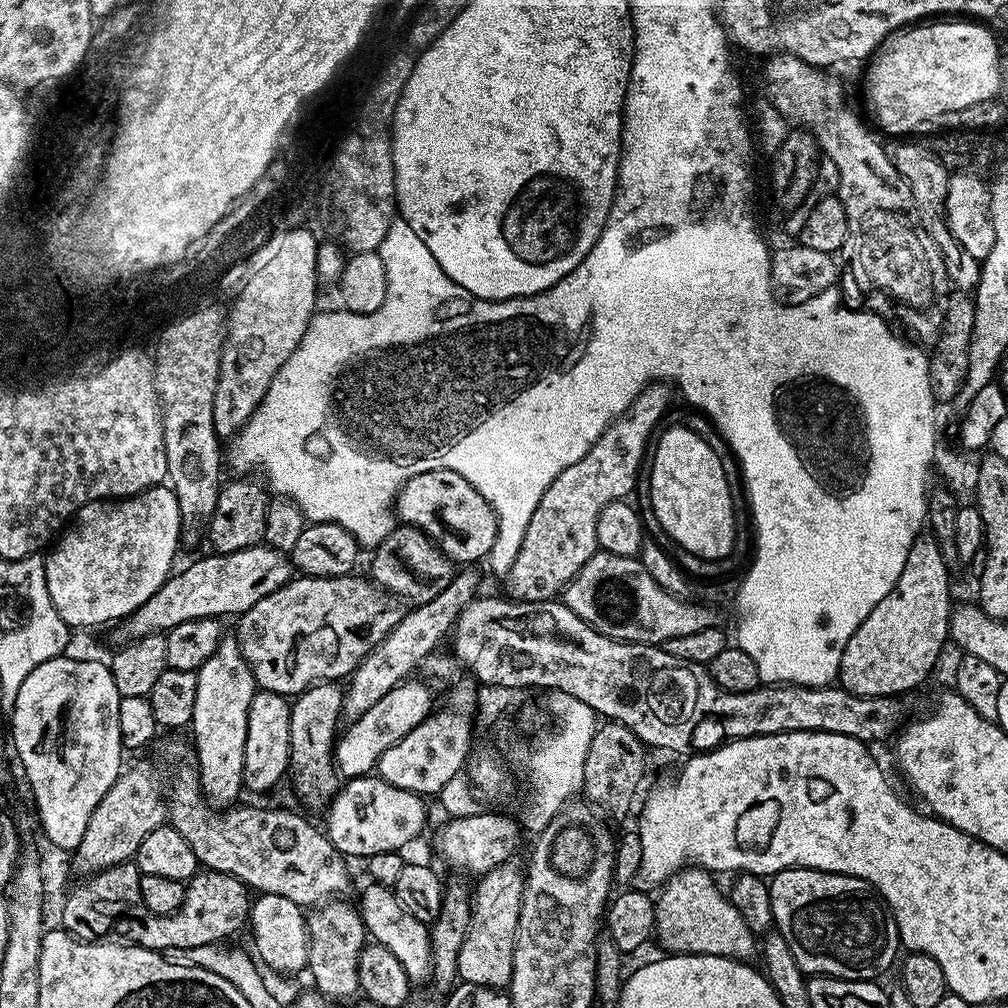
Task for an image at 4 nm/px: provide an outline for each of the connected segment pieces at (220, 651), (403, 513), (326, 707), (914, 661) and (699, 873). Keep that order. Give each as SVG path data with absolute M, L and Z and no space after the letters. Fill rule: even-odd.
M228 634L217 644L214 654L196 671L198 695L194 697L194 714L190 725L196 749L196 766L200 769L200 791L217 810L235 805L244 788L246 722L250 702L256 697L256 680L240 653L235 635Z
M439 468L409 476L396 493L394 512L401 525L422 530L449 560L460 566L472 566L468 564L483 556L485 559L496 541L496 518L492 515L492 508L478 490L454 470Z
M321 682L301 692L290 704L290 781L296 796L308 808L323 809L342 787L336 773L334 745L337 743L336 719L339 721L344 707L344 688L336 682ZM333 743L333 744L332 744ZM333 750L333 758L332 758ZM333 760L333 761L332 761Z
M931 534L917 535L910 546L910 554L906 554L906 566L902 566L902 574L898 574L898 582L862 618L862 626L854 630L850 642L846 642L846 650L842 650L840 659L839 687L845 688L855 696L898 696L908 694L932 675L932 668L938 662L939 652L949 643L949 616L954 606L950 601L950 573L942 560L938 542Z
M685 866L679 872L669 877L659 889L655 897L656 905L656 931L655 939L660 939L660 944L672 954L695 954L698 956L729 956L732 960L751 961L752 951L757 951L757 937L742 922L742 914L732 905L731 899L727 895L720 893L720 888L716 885L717 877L713 873L699 866Z

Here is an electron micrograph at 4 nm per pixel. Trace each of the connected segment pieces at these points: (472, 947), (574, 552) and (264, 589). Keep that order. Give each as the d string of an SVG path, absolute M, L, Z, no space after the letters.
M501 866L485 872L479 877L480 884L471 893L472 917L468 923L468 933L462 942L462 950L458 950L458 970L457 977L463 983L477 984L487 988L504 990L512 982L512 947L516 944L516 927L518 926L518 914L520 913L520 903L524 893L524 876L512 866Z
M671 383L648 384L640 391L638 398L634 398L628 411L619 420L613 420L608 425L608 429L596 439L594 446L590 446L590 450L586 450L586 454L582 454L582 458L578 458L574 466L566 466L566 470L562 470L562 474L558 474L558 478L550 482L538 506L534 506L534 514L530 514L530 526L526 526L526 534L522 534L522 546L518 550L518 558L514 558L514 562L506 570L507 595L511 599L551 600L559 597L582 566L598 551L595 527L598 524L599 514L604 507L615 500L631 497L632 487L636 484L636 475L640 472L640 463L643 460L645 463L646 460L646 449L654 433L661 427L660 419L663 418L664 411L672 404L672 392L674 396Z
M263 543L240 549L236 553L207 555L194 561L180 573L177 571L169 575L149 600L142 602L142 606L138 606L129 616L124 617L122 627L128 640L166 634L174 626L191 620L239 617L246 610L250 610L254 602L262 602L262 598L274 594L274 590L281 588L294 576L289 557Z

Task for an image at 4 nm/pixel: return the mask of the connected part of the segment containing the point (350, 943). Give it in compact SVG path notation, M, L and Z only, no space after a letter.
M333 898L307 913L308 966L307 975L312 975L315 991L333 1002L348 1000L360 992L358 982L358 958L366 943L364 923L359 911L340 898Z

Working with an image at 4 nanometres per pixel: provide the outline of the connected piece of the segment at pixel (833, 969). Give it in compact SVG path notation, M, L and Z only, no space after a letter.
M787 868L771 877L768 889L770 890L770 906L772 907L772 922L775 931L780 932L782 938L786 938L790 951L794 954L794 962L798 962L800 969L809 977L833 976L839 980L876 980L892 963L892 967L897 963L896 951L901 951L902 945L896 920L889 912L884 899L861 876L844 876L841 872L823 872L817 868Z

